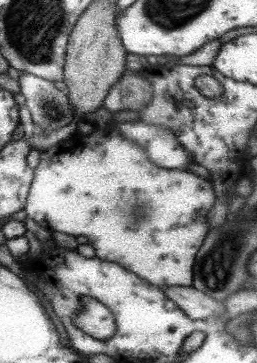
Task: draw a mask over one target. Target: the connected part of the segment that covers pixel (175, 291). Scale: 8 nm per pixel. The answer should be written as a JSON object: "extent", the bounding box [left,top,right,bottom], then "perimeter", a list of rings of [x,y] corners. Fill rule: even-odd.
{"extent":[161,286,225,320],"perimeter":[[[167,286],[161,290],[164,298],[173,300],[177,308],[184,312],[190,320],[203,320],[203,318],[223,318],[225,316],[225,307],[211,299],[207,294],[203,294],[189,287]]]}

